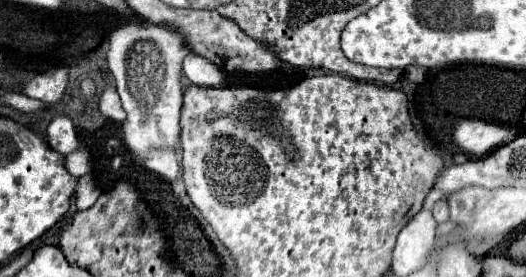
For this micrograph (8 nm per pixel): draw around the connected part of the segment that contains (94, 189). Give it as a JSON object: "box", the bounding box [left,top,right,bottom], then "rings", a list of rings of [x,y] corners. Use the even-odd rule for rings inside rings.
{"box":[74,175,100,211],"rings":[[[84,175],[78,179],[76,183],[76,191],[74,191],[74,203],[76,203],[76,209],[82,211],[82,209],[88,209],[96,203],[96,199],[100,197],[100,187],[98,183],[90,177],[90,175]]]}

